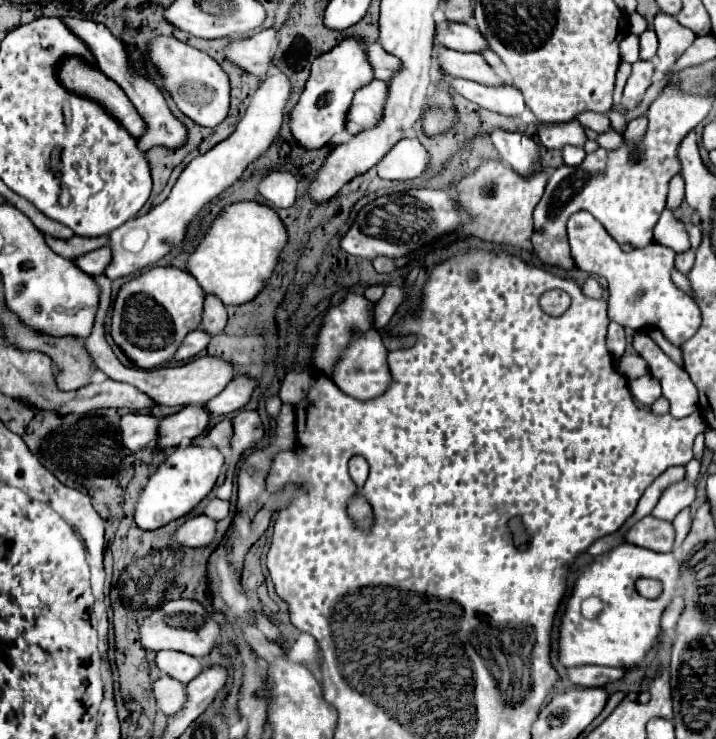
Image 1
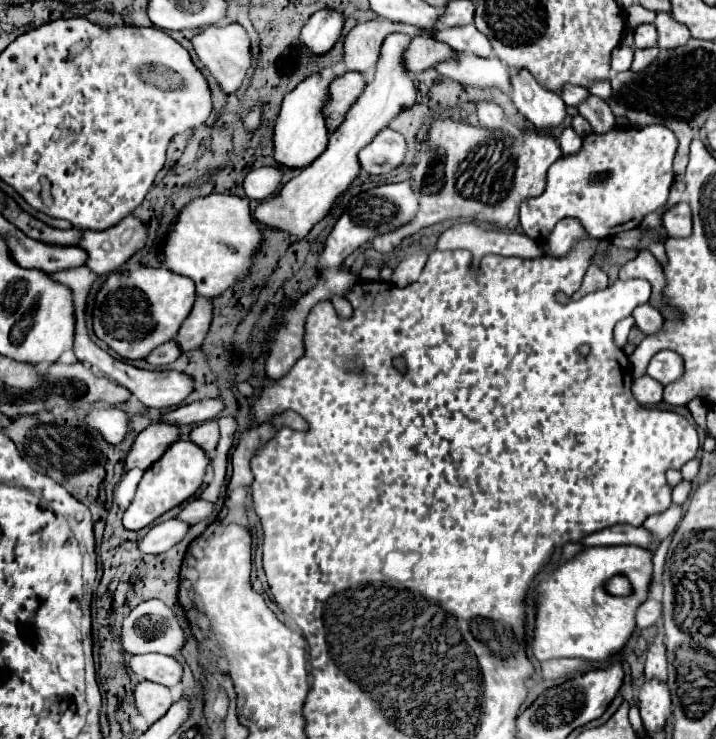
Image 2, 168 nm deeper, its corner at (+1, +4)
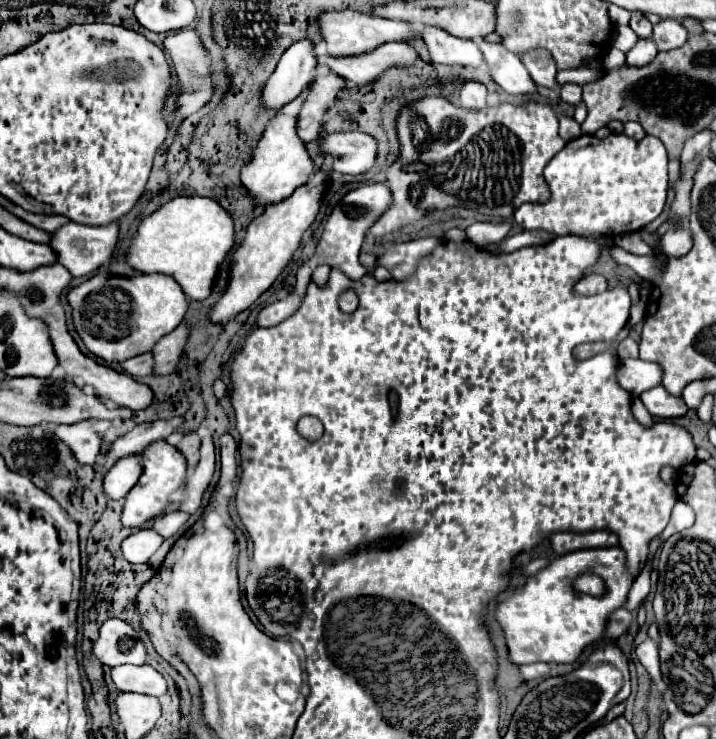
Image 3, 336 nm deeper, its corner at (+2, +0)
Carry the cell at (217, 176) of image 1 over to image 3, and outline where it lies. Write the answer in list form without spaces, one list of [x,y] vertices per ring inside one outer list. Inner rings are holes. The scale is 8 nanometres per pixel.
[[[68,222],[66,226],[62,226],[62,230],[54,232],[54,242],[50,242],[50,246],[58,254],[58,262],[64,268],[68,268],[72,276],[88,276],[96,268],[100,268],[112,260],[116,242],[118,242],[118,222],[112,222],[110,226],[98,226],[98,228]]]

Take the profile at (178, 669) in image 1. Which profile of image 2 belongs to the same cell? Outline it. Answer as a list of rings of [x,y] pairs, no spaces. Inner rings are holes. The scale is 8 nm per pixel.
[[[143,654],[143,656],[131,656],[125,662],[127,670],[137,676],[137,680],[149,680],[163,686],[175,686],[181,676],[183,668],[179,662],[171,656],[163,654]]]

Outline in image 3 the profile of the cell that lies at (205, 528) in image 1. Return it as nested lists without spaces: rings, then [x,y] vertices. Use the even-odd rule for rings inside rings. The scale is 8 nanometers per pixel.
[[[142,528],[122,542],[122,554],[132,564],[144,564],[156,554],[162,542],[164,538],[156,530]]]

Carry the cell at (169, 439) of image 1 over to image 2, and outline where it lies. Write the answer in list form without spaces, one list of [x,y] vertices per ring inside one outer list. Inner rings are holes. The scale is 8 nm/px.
[[[157,422],[151,424],[149,428],[145,428],[133,442],[131,450],[125,456],[125,470],[131,468],[139,468],[139,470],[147,470],[153,462],[157,462],[163,452],[179,438],[179,426],[171,426],[165,422]]]

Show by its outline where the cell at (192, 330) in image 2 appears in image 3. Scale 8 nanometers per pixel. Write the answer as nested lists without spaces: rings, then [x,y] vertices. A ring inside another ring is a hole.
[[[180,324],[178,328],[174,328],[168,336],[164,336],[154,348],[154,372],[156,374],[170,374],[176,372],[176,366],[180,362],[180,356],[184,352],[184,346],[188,342],[188,334],[190,334],[190,326],[188,324]]]

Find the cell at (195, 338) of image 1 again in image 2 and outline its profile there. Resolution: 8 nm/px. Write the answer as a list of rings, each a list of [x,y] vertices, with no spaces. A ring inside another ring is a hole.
[[[171,340],[171,342],[165,342],[163,346],[155,348],[155,350],[147,356],[147,360],[145,360],[145,362],[153,364],[153,366],[167,366],[167,364],[175,362],[179,356],[181,356],[179,346],[177,346],[177,342],[175,342],[175,340]]]

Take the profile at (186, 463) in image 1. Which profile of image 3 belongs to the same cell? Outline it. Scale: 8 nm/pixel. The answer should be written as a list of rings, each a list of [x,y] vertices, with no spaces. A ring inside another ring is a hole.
[[[160,440],[160,442],[150,444],[142,452],[142,460],[144,460],[144,474],[126,496],[126,504],[124,504],[124,512],[122,512],[124,528],[140,528],[140,526],[148,524],[150,520],[162,516],[166,506],[170,504],[170,496],[176,490],[180,490],[186,482],[186,474],[188,474],[186,458],[180,454],[180,450],[176,446],[172,446],[168,442]]]

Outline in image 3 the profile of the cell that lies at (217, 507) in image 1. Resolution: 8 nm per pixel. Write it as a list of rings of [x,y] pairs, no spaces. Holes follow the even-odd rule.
[[[168,512],[168,514],[158,516],[150,524],[150,528],[154,528],[164,538],[170,538],[170,536],[174,536],[188,522],[188,518],[190,518],[190,514],[186,514],[186,512]]]

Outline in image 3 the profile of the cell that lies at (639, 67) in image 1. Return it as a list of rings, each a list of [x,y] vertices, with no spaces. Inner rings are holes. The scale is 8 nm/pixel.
[[[638,40],[636,46],[626,54],[626,64],[628,66],[642,66],[642,64],[650,64],[658,54],[658,48],[654,46],[652,40]]]

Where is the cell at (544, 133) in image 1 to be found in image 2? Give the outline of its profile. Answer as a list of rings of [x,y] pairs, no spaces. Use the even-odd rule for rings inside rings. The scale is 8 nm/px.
[[[509,70],[511,72],[511,98],[517,110],[533,122],[539,130],[551,130],[561,124],[567,116],[565,102],[535,82],[527,70]]]

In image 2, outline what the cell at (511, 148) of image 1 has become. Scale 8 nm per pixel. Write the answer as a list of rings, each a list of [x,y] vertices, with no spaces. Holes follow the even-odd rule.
[[[479,100],[475,106],[477,106],[477,116],[479,116],[479,122],[483,122],[489,130],[493,130],[493,128],[503,130],[503,126],[501,126],[501,120],[503,120],[503,110],[501,110],[495,102],[489,102],[489,100]]]

